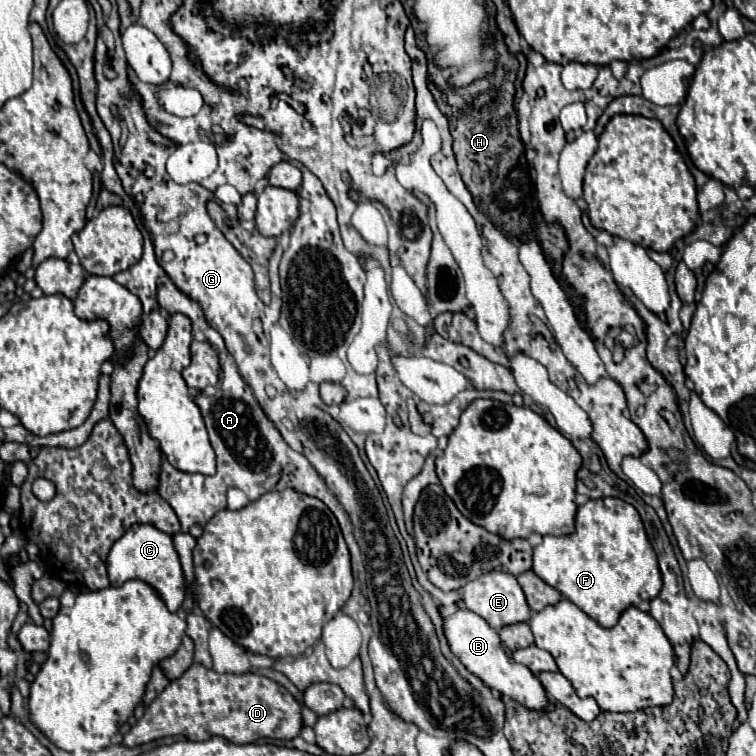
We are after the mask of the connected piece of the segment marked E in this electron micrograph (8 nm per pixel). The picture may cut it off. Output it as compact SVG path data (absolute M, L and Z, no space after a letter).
M491 571L487 575L481 575L479 579L473 579L471 583L467 583L463 589L463 601L467 605L469 611L481 615L495 631L499 631L505 625L513 625L519 621L527 621L529 619L529 607L525 601L525 595L517 583L517 579L509 573L501 573L501 571Z

